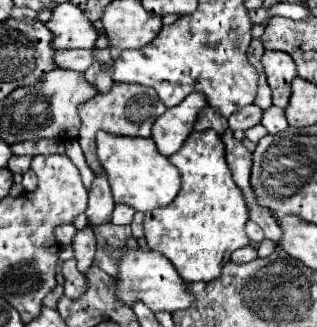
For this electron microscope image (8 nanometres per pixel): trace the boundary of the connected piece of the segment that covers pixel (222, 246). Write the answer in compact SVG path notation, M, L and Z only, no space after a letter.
M212 129L202 133L194 131L168 161L180 171L182 189L170 205L146 213L144 237L148 247L170 259L188 283L216 279L222 271L222 263L228 263L236 249L250 243L244 231L250 213L244 193L234 183L224 159L222 139Z

